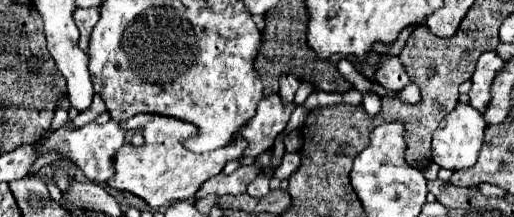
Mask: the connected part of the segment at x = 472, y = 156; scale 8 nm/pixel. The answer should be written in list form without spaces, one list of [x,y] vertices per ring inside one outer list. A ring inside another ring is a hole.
[[[459,103],[451,113],[447,113],[443,117],[443,121],[439,123],[439,127],[433,135],[433,145],[431,145],[433,163],[437,163],[443,169],[451,169],[451,171],[467,169],[467,167],[475,165],[479,149],[481,149],[485,127],[487,127],[487,123],[483,121],[479,111],[475,111],[471,105]]]

